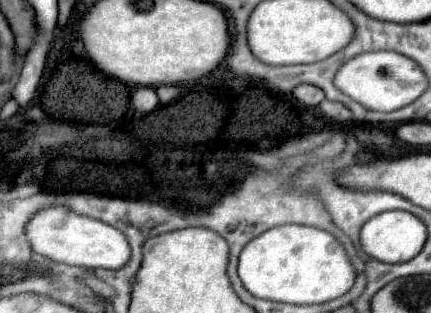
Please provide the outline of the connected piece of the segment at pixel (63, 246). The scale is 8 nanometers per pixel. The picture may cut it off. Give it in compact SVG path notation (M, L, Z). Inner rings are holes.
M49 207L45 211L39 211L27 225L27 237L33 245L33 251L37 251L39 255L75 267L117 271L131 259L129 241L119 229L91 217L75 215L65 207Z

